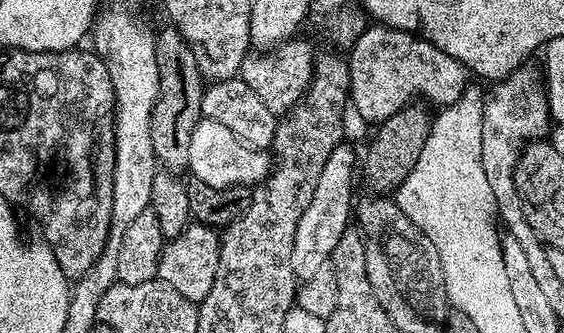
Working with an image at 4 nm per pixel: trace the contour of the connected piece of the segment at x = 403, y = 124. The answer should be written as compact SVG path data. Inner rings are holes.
M415 101L400 109L400 113L392 113L392 117L377 124L375 131L378 132L375 133L374 140L372 135L369 140L370 148L366 151L366 183L371 192L393 193L398 190L423 152L424 143L430 133L431 120L431 108Z

